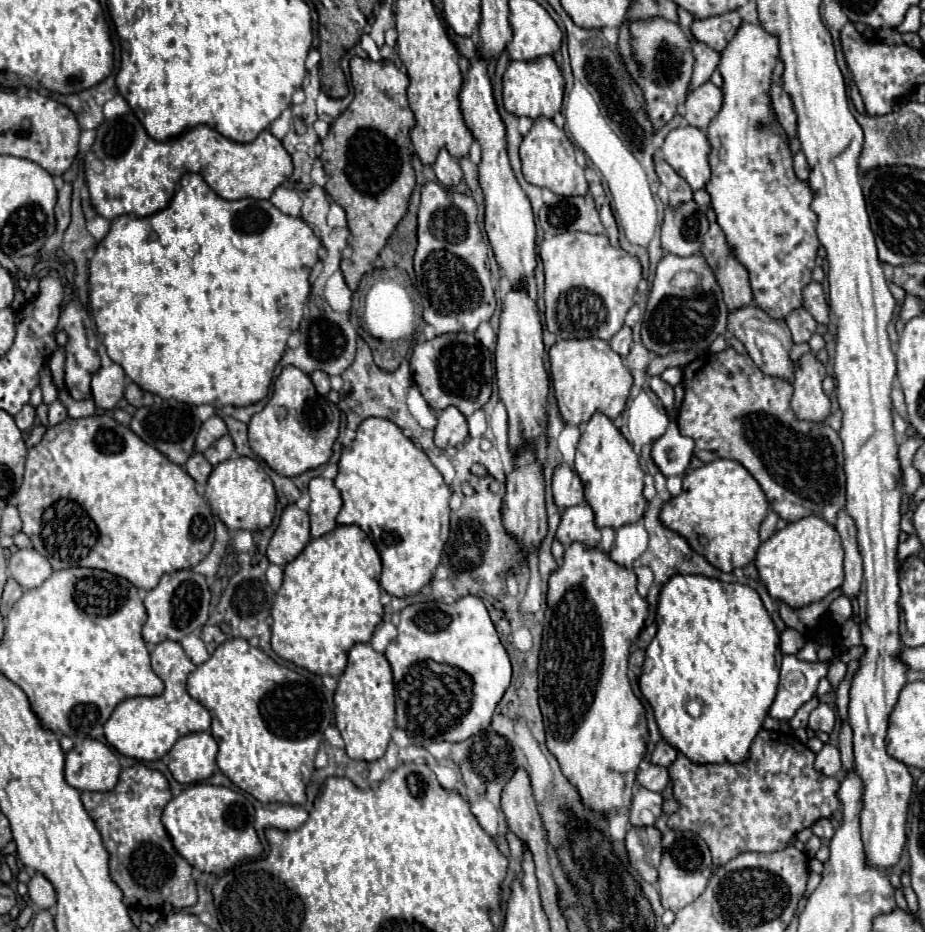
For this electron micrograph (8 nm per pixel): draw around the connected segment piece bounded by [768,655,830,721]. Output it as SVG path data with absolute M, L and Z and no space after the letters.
M784 655L778 693L768 715L778 721L792 719L796 709L814 697L818 681L828 675L828 667L830 661L808 663L796 659L796 655Z

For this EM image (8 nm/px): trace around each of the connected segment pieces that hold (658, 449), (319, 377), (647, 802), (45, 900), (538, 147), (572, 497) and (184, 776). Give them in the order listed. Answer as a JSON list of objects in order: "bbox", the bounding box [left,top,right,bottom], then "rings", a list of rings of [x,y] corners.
[{"bbox":[652,421,694,477],"rings":[[[670,421],[666,433],[658,437],[658,441],[654,441],[652,445],[652,459],[666,477],[682,477],[692,459],[692,451],[694,441],[690,437],[680,435],[676,421]]]},{"bbox":[310,371,330,395],"rings":[[[314,371],[314,373],[310,375],[310,379],[314,381],[314,387],[318,389],[318,393],[328,395],[328,391],[330,391],[330,377],[328,377],[326,373],[322,373],[322,371]]]},{"bbox":[630,787,662,827],"rings":[[[642,787],[634,793],[632,809],[630,809],[630,823],[634,827],[642,827],[642,823],[638,819],[642,809],[650,809],[654,813],[654,817],[660,817],[662,815],[662,795],[648,791],[648,789],[642,789]]]},{"bbox":[28,873,56,909],"rings":[[[34,873],[28,881],[28,895],[40,909],[52,909],[56,903],[54,887],[42,873]]]},{"bbox":[520,117,588,197],"rings":[[[538,117],[530,129],[530,133],[524,137],[520,145],[520,161],[522,161],[522,173],[524,179],[536,187],[546,187],[556,195],[562,197],[574,197],[574,195],[586,195],[588,183],[584,179],[584,169],[578,167],[574,159],[574,147],[566,133],[552,123],[548,117]]]},{"bbox":[552,465,584,511],"rings":[[[560,465],[554,471],[552,495],[554,495],[554,503],[556,503],[558,511],[564,511],[568,507],[574,507],[574,505],[582,505],[584,503],[582,483],[580,483],[578,475],[572,471],[572,467]]]},{"bbox":[168,731,216,783],"rings":[[[208,731],[182,735],[168,753],[168,769],[178,783],[202,783],[216,767],[216,751],[216,741]]]}]

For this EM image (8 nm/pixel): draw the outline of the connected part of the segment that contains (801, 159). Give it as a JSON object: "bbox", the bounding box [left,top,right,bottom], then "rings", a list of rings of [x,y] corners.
{"bbox":[794,151,810,181],"rings":[[[798,151],[798,153],[794,155],[794,171],[796,171],[798,179],[802,179],[802,181],[806,181],[806,179],[808,179],[810,169],[808,169],[808,163],[806,163],[806,157],[804,157],[804,153],[802,153],[802,151]]]}

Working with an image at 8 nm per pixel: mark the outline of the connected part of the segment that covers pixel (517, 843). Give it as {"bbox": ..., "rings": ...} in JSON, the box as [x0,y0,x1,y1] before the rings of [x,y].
{"bbox":[506,831,522,861],"rings":[[[512,831],[506,833],[506,839],[508,839],[508,845],[510,845],[510,853],[512,853],[512,857],[520,861],[520,857],[522,857],[522,841],[520,841]]]}

